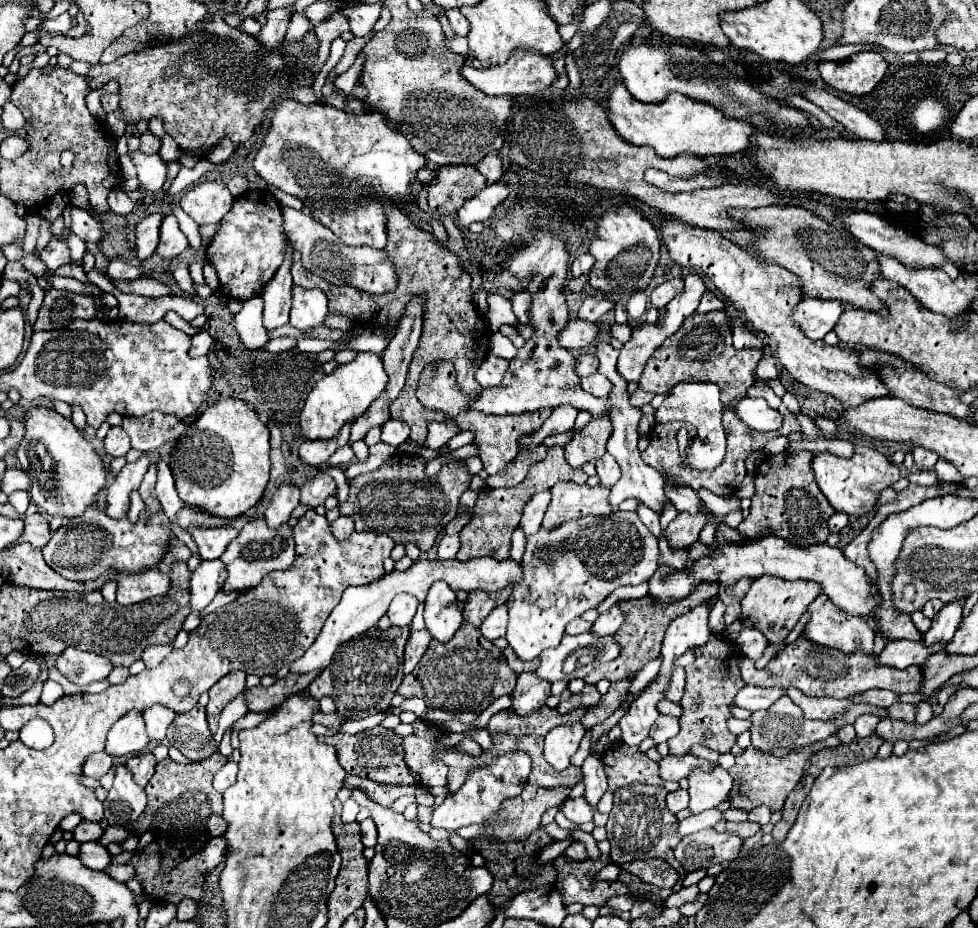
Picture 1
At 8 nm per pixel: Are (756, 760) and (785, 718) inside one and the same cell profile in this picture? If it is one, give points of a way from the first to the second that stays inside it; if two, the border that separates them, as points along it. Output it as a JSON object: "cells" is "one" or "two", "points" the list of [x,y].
{"cells":"two","points":[[751,745],[755,749],[763,751],[763,753],[772,755],[774,758],[784,759],[791,751],[797,750],[797,747],[806,747],[817,742]]}

